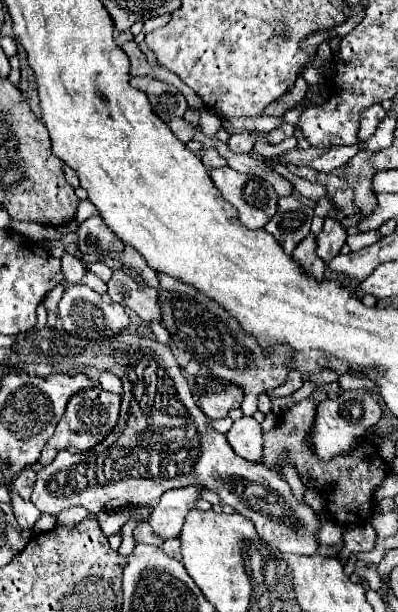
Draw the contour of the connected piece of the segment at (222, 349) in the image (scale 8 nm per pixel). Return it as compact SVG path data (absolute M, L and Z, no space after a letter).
M160 275L160 305L164 315L164 327L170 331L172 343L190 353L192 359L200 363L204 371L210 371L214 377L220 377L230 383L244 385L244 401L242 401L242 413L254 415L256 413L256 401L258 395L264 393L264 389L280 387L286 381L286 375L290 369L284 365L290 357L288 347L276 347L268 357L260 353L260 345L252 341L244 331L240 331L240 325L224 313L224 309L218 309L216 303L212 303L208 297L196 293L190 285L184 285L172 277Z

